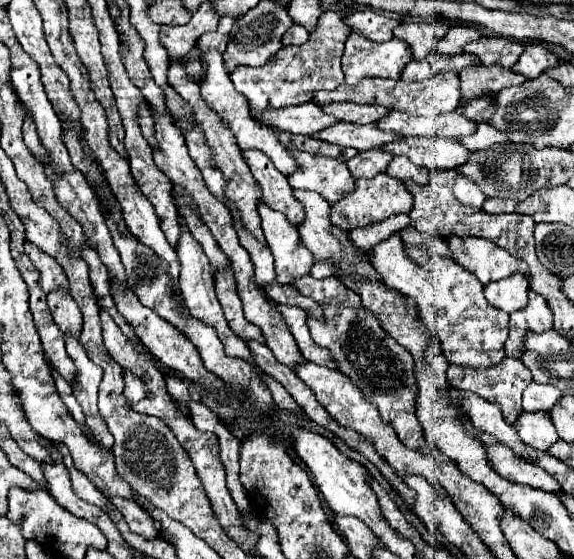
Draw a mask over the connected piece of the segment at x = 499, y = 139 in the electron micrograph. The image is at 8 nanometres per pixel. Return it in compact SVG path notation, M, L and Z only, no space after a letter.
M478 123L478 131L474 135L468 137L460 137L458 139L464 147L468 147L470 151L478 151L478 149L486 149L492 147L494 143L508 143L508 137L502 135L502 131L498 131L496 127L488 125L488 123Z

